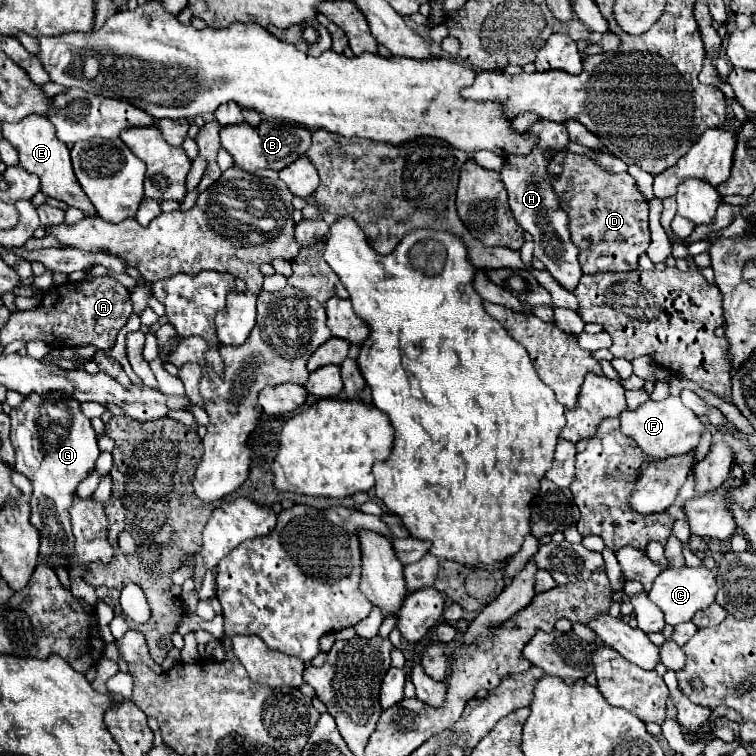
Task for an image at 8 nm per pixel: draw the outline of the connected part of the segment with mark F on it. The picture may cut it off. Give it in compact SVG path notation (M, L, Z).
M668 396L662 402L648 400L644 404L640 404L636 410L624 410L618 416L618 420L620 420L622 434L632 438L646 456L652 456L656 460L664 460L664 458L686 454L688 450L694 450L698 446L700 432L704 428L702 420L698 416L694 416L694 412L688 410L680 402L678 396Z

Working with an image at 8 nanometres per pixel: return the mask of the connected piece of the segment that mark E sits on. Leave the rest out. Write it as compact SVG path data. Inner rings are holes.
M28 116L26 120L18 124L2 124L4 128L4 138L14 144L14 148L20 154L20 166L28 170L30 174L36 174L40 178L40 192L66 202L70 208L80 208L86 218L94 218L94 206L90 204L88 196L82 192L74 170L70 162L70 150L66 148L64 142L60 142L54 134L54 126L50 124L48 118L44 116Z

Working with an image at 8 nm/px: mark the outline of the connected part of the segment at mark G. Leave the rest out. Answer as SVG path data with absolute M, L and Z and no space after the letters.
M64 392L30 394L18 408L10 410L10 418L10 442L16 452L14 468L22 472L34 486L30 520L40 532L40 552L50 556L52 564L66 566L68 558L74 554L74 534L70 528L74 490L94 468L100 454L94 428L82 414L80 404Z

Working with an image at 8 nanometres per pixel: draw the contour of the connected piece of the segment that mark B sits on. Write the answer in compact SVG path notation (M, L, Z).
M262 120L262 124L258 126L250 126L248 122L242 122L234 126L224 126L220 130L222 148L226 148L234 158L234 164L246 172L254 172L262 168L270 168L270 170L286 168L288 164L292 164L294 160L306 154L306 150L310 148L310 136L312 136L310 130L300 124L270 122L270 120Z

